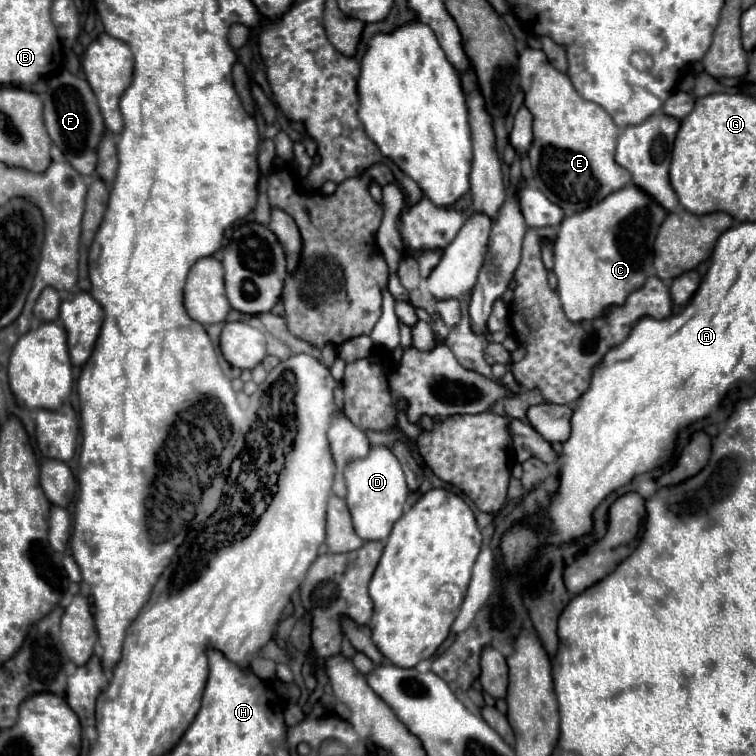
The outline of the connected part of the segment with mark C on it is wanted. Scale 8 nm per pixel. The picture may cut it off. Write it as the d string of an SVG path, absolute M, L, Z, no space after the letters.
M628 186L606 196L602 202L570 218L564 218L564 222L560 224L560 232L554 240L554 274L558 278L558 296L564 306L564 314L570 322L578 324L584 320L606 316L612 306L622 306L634 290L642 288L644 282L654 276L654 240L666 214L668 212L640 188Z

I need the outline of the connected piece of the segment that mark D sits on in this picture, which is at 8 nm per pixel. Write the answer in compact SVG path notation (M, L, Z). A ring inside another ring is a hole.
M372 446L366 458L354 460L350 462L350 466L346 466L344 480L348 486L346 504L352 514L356 534L362 540L386 540L390 536L394 522L402 516L408 496L404 472L396 456L384 446Z

